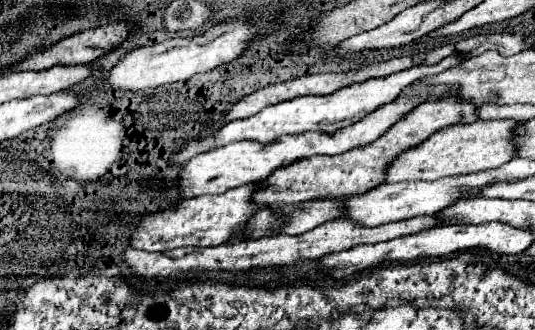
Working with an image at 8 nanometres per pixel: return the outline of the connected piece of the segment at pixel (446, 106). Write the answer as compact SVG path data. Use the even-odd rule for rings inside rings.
M439 100L439 102L425 102L415 106L411 112L403 114L383 136L379 136L375 142L353 148L345 154L337 156L309 156L295 160L291 164L279 166L277 170L271 172L269 178L257 182L257 190L251 196L255 204L297 204L297 202L307 202L313 198L323 198L323 196L347 196L347 194L363 194L379 184L385 182L383 172L387 168L387 162L395 158L395 154L417 146L425 138L431 136L431 132L441 130L443 126L451 124L467 124L475 122L475 104L469 102L455 102L455 100Z

